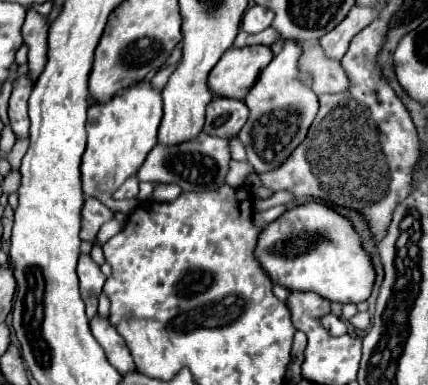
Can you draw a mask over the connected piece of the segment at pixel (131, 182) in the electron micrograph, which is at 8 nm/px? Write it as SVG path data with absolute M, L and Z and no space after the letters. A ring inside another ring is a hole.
M128 177L122 187L114 193L114 199L130 199L130 197L138 197L138 177Z

